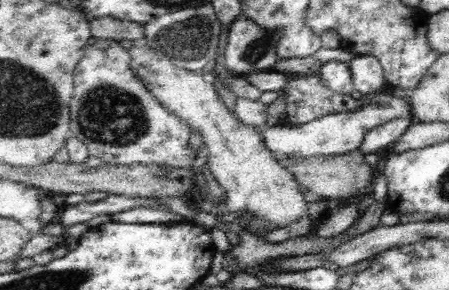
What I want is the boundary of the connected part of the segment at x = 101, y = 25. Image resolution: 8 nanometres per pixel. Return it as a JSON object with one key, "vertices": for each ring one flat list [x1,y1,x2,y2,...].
{"vertices":[[90,17,91,36,95,40,128,40,139,43,144,39,146,31,144,26,135,22,113,19,110,17,93,18]]}

